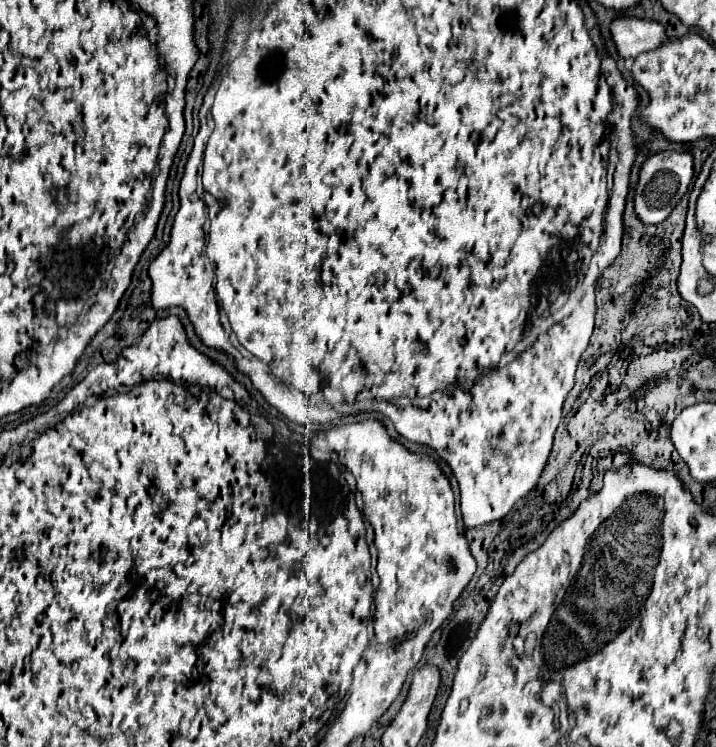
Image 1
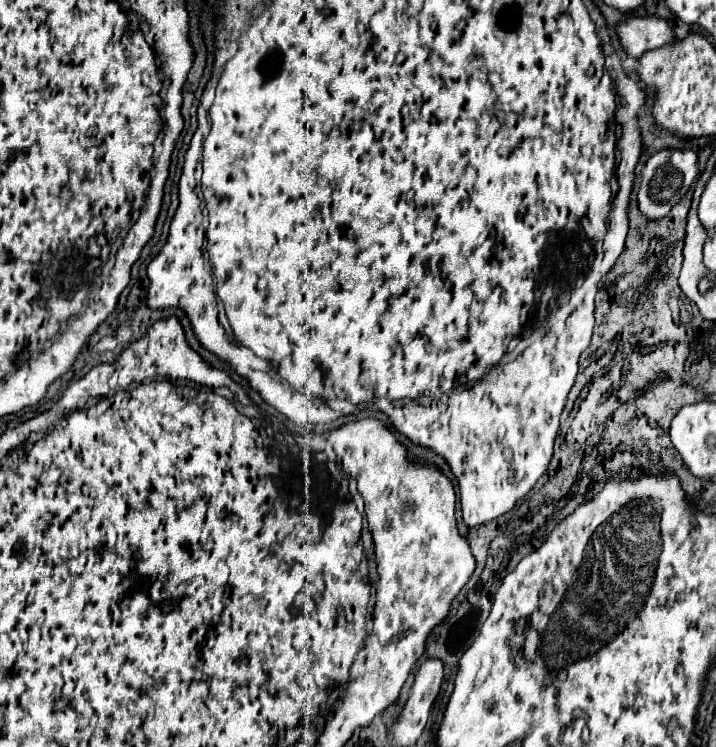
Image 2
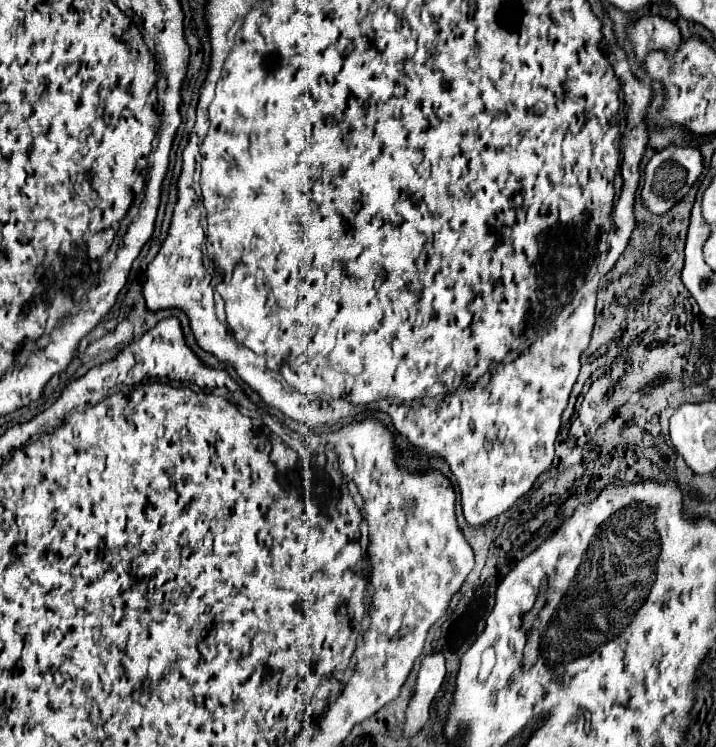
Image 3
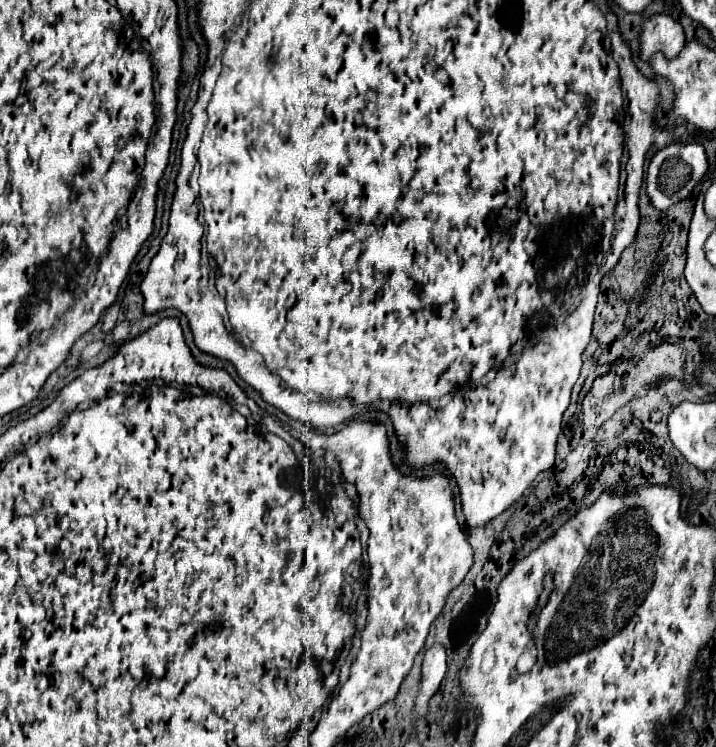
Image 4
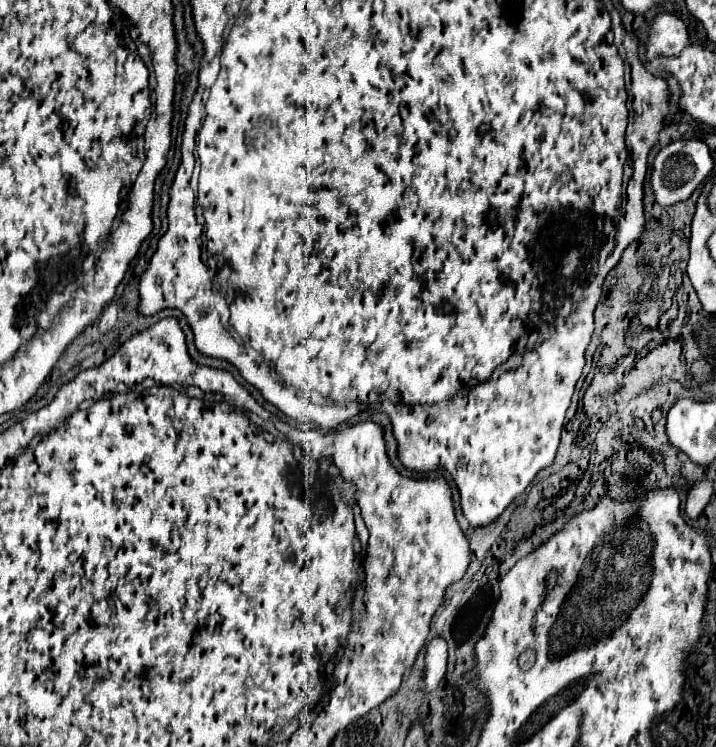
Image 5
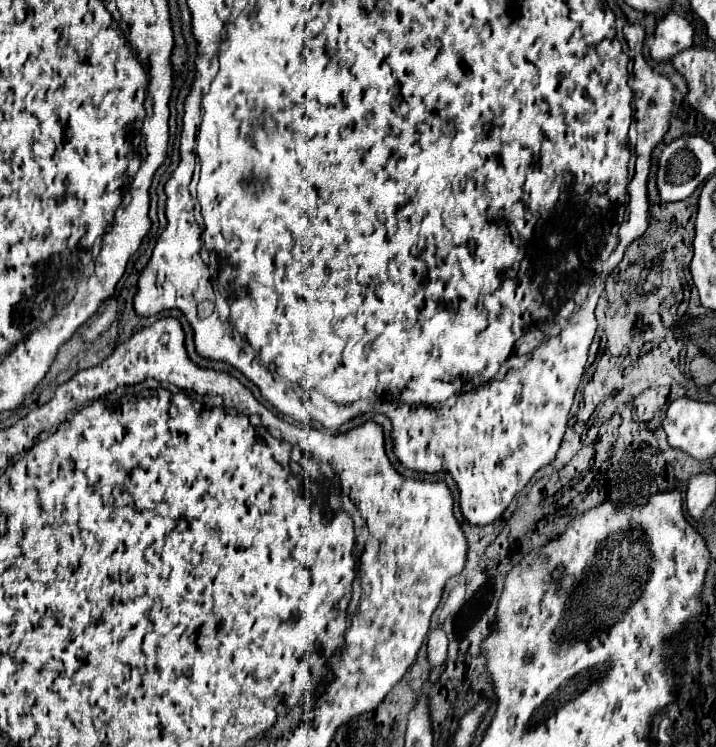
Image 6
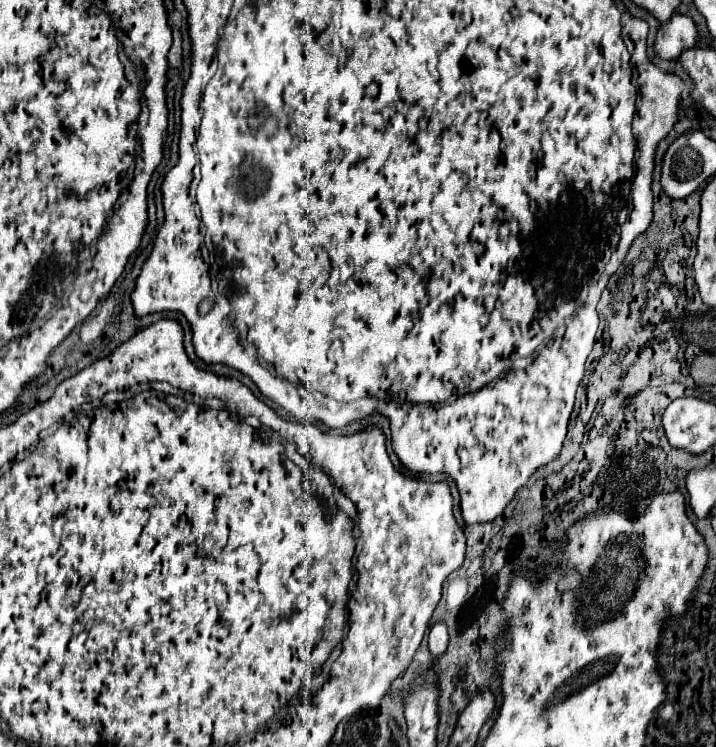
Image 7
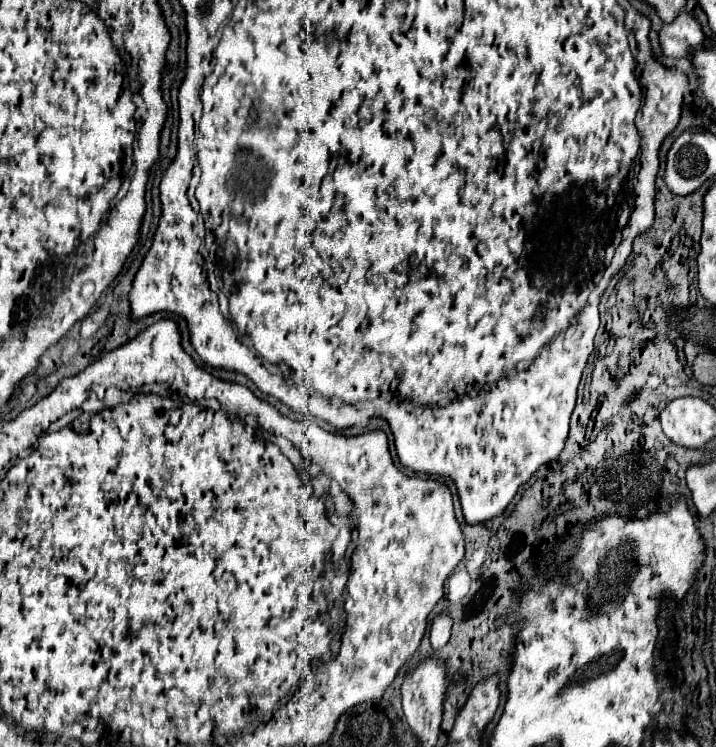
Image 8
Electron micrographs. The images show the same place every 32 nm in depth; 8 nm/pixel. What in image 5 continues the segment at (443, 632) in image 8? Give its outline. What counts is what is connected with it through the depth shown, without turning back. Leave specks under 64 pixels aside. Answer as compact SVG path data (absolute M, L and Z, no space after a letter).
M434 636L426 646L426 676L424 676L424 688L426 692L434 690L444 672L446 672L446 640L442 636Z

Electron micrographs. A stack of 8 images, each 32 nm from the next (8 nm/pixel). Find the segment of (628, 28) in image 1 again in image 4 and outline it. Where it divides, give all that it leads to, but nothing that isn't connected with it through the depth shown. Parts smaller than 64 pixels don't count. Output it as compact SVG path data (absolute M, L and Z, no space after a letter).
M656 14L642 24L642 36L640 36L642 60L650 60L656 52L674 58L684 48L684 44L686 34L682 24L668 14Z

